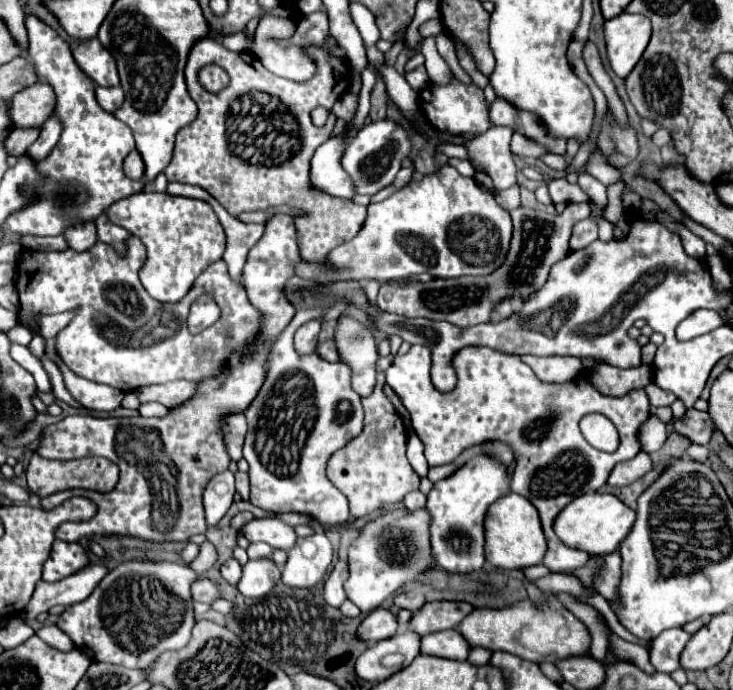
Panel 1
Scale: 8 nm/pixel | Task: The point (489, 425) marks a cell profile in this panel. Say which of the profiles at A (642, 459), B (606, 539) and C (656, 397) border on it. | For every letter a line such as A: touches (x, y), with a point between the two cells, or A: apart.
A: touches (618, 463)
B: touches (561, 512)
C: touches (647, 396)

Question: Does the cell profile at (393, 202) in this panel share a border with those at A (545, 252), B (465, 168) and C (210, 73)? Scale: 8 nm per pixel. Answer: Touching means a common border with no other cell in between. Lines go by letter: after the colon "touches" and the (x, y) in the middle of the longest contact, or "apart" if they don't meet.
A: touches (495, 268)
B: touches (458, 171)
C: touches (339, 244)

